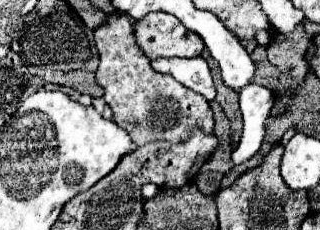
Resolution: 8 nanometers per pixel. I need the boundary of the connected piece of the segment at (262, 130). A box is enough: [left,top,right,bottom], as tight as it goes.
[232,85,274,165]

